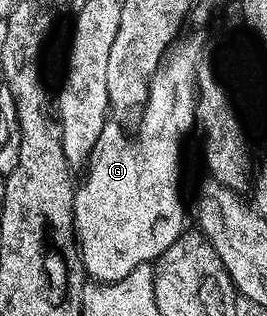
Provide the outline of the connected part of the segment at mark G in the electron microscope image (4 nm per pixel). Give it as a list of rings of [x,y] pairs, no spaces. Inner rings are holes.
[[[134,104],[129,126],[121,121],[109,119],[98,136],[97,143],[91,150],[83,181],[75,188],[74,217],[77,236],[81,241],[83,257],[81,261],[84,272],[99,283],[120,281],[133,271],[134,267],[158,260],[159,256],[184,234],[185,211],[181,201],[181,159],[167,159],[165,163],[151,163],[151,169],[143,169],[143,177],[139,179],[139,145],[135,149],[135,138],[140,130],[141,121],[146,114],[142,104]]]

